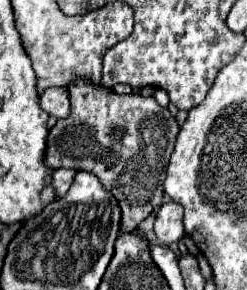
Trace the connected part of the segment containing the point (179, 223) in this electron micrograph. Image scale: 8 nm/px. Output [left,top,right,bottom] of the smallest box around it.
[155,202,185,244]

